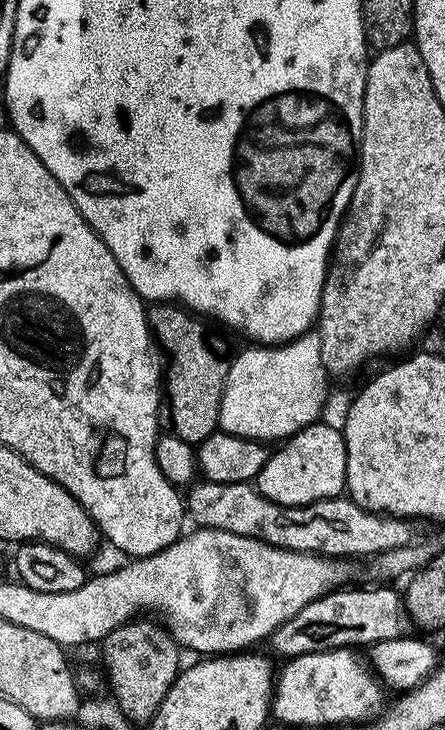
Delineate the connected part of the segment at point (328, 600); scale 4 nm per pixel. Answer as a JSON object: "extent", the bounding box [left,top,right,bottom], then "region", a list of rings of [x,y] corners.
{"extent":[266,586,410,658],"region":[[[340,586],[335,591],[318,597],[274,629],[266,639],[267,646],[272,647],[271,655],[291,658],[302,654],[329,652],[335,648],[360,650],[383,640],[409,635],[410,617],[404,608],[404,597],[397,589],[395,592],[392,588],[348,587]]]}

